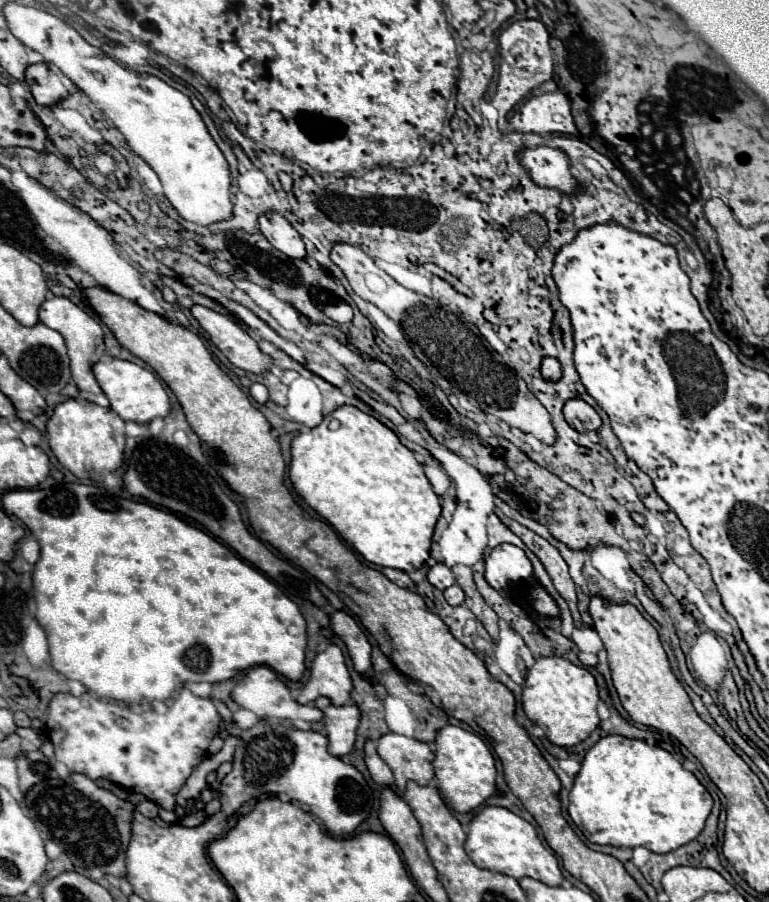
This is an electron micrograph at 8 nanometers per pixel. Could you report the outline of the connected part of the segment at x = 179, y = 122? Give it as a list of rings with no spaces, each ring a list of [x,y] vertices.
[[[6,2],[4,18],[10,32],[24,46],[40,52],[44,62],[58,66],[124,134],[130,148],[158,174],[164,196],[182,218],[202,226],[230,218],[232,186],[228,162],[186,94],[156,76],[138,74],[120,66],[100,48],[90,46],[70,24],[40,8]]]

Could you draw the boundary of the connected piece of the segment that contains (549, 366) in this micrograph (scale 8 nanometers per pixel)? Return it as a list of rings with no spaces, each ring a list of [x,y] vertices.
[[[546,356],[546,358],[542,360],[540,372],[542,372],[542,376],[544,376],[546,380],[558,380],[560,374],[562,374],[562,370],[560,370],[560,362],[558,362],[556,358],[552,358],[552,356]]]

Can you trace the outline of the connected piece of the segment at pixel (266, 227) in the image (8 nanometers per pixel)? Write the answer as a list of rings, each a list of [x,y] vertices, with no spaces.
[[[268,210],[258,216],[258,228],[266,236],[266,240],[284,252],[290,258],[304,258],[306,250],[300,234],[292,228],[292,224],[278,212]]]

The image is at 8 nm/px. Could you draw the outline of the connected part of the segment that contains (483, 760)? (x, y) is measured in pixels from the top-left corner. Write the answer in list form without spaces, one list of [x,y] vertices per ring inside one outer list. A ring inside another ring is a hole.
[[[446,726],[442,732],[436,734],[436,758],[434,758],[434,772],[438,780],[438,790],[442,800],[454,812],[470,812],[482,806],[490,796],[496,794],[496,766],[494,756],[490,754],[488,746],[472,732]]]

